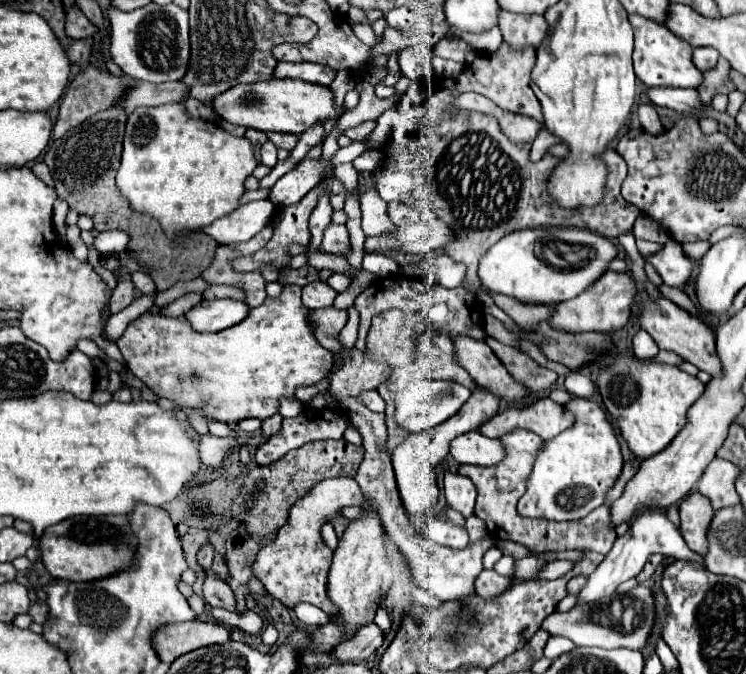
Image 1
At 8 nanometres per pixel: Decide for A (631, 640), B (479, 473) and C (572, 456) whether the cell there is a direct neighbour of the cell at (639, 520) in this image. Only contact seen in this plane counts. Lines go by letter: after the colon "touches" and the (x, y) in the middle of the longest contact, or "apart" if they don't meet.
A: touches (598, 599)
B: touches (612, 547)
C: apart

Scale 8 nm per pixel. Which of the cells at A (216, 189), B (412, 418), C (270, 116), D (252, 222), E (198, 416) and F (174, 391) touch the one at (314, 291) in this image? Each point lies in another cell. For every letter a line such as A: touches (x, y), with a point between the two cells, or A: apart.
A: apart
B: apart
C: apart
D: apart
E: apart
F: touches (302, 301)

